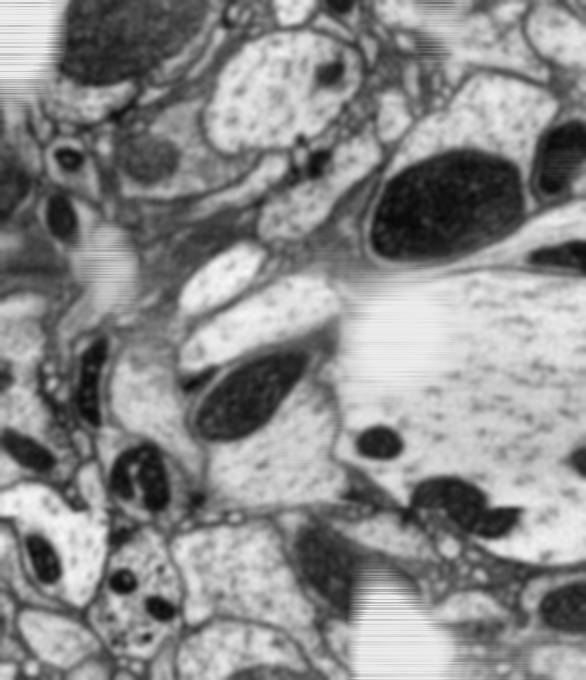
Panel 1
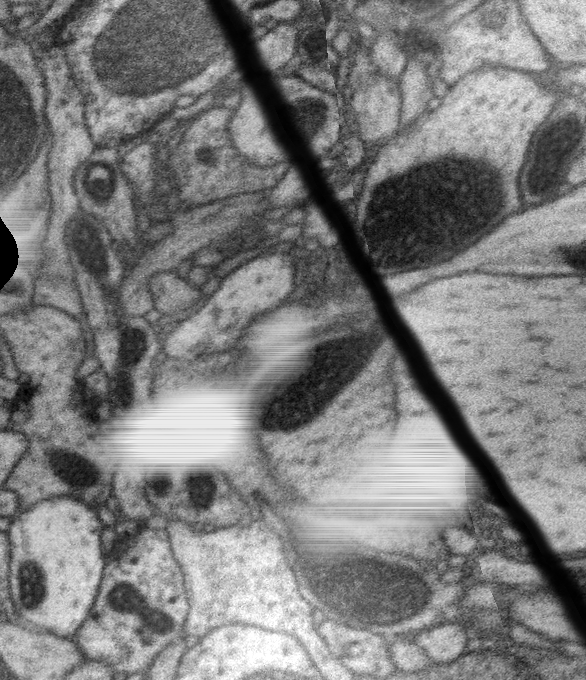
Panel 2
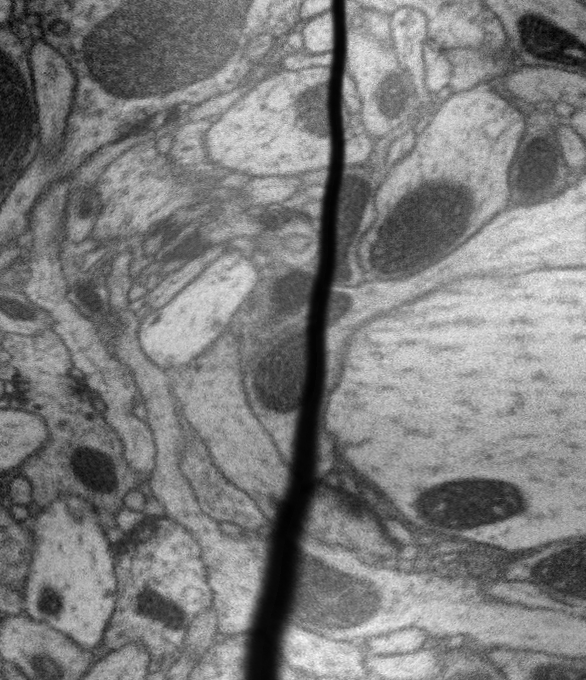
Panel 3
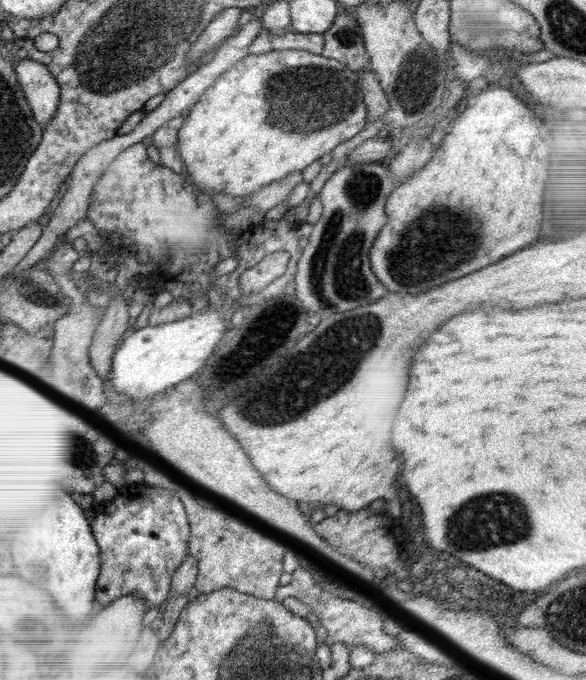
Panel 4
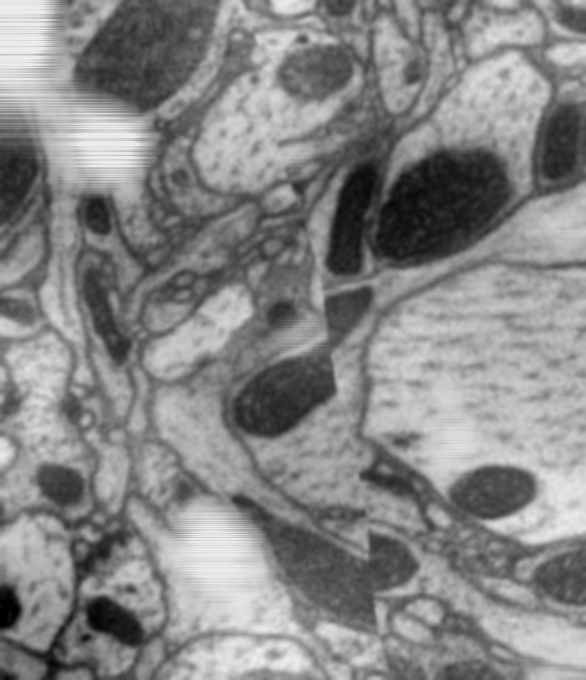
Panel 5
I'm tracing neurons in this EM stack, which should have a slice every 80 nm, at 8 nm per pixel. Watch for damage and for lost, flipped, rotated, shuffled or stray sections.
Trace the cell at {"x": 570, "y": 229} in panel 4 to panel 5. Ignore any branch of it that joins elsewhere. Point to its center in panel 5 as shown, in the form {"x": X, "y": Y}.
{"x": 561, "y": 138}

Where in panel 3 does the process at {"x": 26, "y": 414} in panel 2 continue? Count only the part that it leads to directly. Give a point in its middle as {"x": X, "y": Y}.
{"x": 84, "y": 457}

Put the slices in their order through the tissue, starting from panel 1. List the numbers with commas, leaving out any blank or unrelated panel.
1, 2, 5, 3, 4

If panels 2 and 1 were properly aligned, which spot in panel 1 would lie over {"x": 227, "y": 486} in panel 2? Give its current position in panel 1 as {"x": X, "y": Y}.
{"x": 185, "y": 485}

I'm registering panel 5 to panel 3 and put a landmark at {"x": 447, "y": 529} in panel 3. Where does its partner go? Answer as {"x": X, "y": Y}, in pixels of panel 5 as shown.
{"x": 475, "y": 514}

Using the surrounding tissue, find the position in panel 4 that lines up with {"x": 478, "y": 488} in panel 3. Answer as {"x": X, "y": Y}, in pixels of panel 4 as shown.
{"x": 483, "y": 504}

